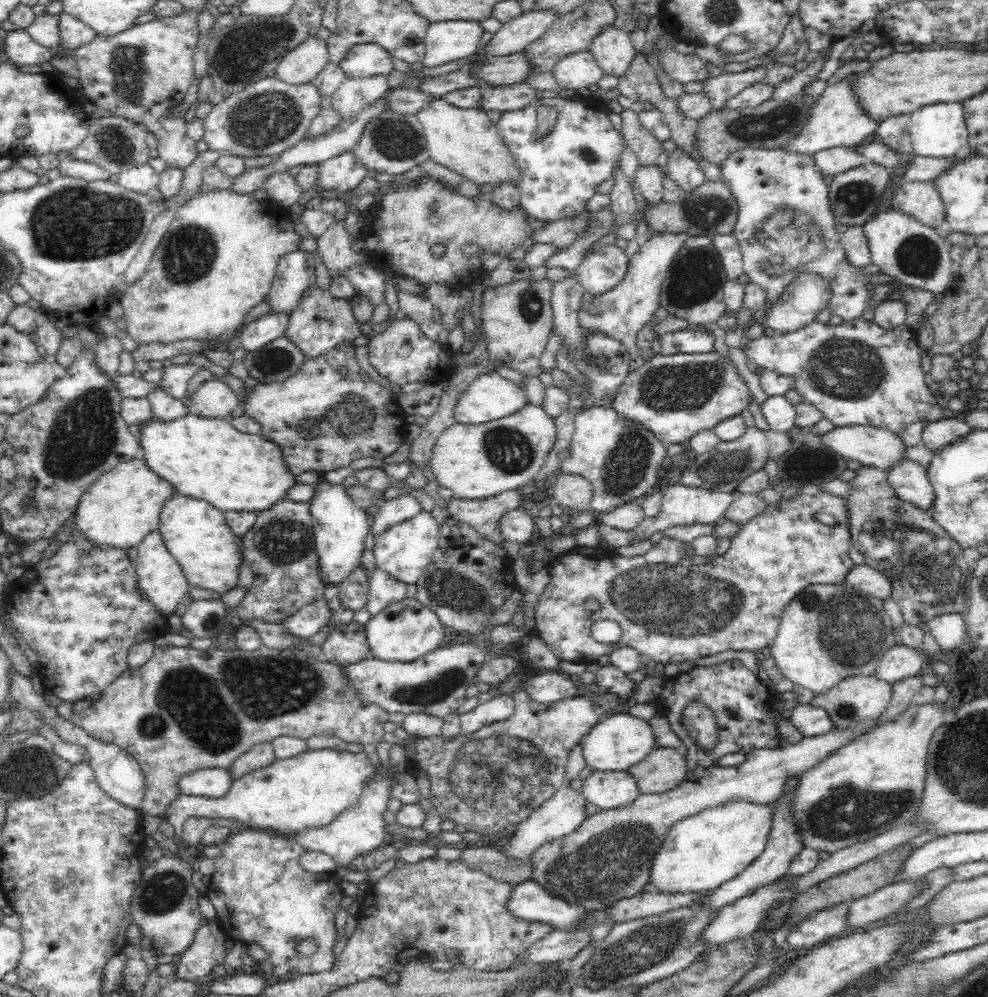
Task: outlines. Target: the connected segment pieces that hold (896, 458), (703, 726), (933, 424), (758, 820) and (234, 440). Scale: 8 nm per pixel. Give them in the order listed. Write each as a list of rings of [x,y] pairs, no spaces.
[[[856,425],[835,426],[830,432],[823,434],[821,439],[832,452],[849,460],[858,460],[863,465],[876,467],[886,474],[892,467],[901,463],[904,457],[907,457],[905,442],[901,437],[886,429]]]
[[[690,702],[683,710],[681,721],[688,736],[702,749],[712,750],[718,742],[716,717],[701,702]]]
[[[945,416],[940,420],[928,421],[922,432],[923,441],[932,452],[950,444],[954,439],[962,438],[972,432],[972,428],[961,416]]]
[[[746,800],[726,802],[675,822],[653,858],[649,883],[660,893],[706,892],[738,876],[763,853],[774,809]]]
[[[188,412],[172,422],[153,419],[142,426],[138,439],[141,456],[154,474],[168,481],[180,494],[205,500],[222,512],[265,511],[277,500],[284,499],[296,484],[296,475],[287,468],[281,448],[276,443],[264,440],[261,435],[240,432],[220,418],[206,418]]]

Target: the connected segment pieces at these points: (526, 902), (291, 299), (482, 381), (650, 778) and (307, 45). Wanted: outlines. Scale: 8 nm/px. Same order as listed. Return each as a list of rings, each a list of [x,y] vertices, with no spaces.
[[[531,878],[515,884],[507,901],[510,915],[528,922],[548,923],[560,930],[575,930],[588,914],[580,904],[552,896]]]
[[[301,249],[286,253],[279,258],[276,279],[266,300],[272,313],[290,314],[300,304],[304,292],[317,284],[314,266],[316,262],[313,253]]]
[[[494,371],[479,374],[460,394],[454,408],[454,418],[461,424],[484,424],[490,420],[498,420],[503,416],[514,414],[523,406],[526,406],[527,396],[514,381],[508,380]]]
[[[654,747],[642,762],[627,772],[636,779],[642,794],[652,794],[677,787],[689,770],[685,756],[675,748]]]
[[[308,36],[289,50],[275,68],[275,76],[286,84],[306,84],[314,80],[329,61],[327,41]]]

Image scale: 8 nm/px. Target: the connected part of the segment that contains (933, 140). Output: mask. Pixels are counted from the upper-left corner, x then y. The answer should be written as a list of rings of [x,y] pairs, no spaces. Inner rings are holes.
[[[941,102],[921,106],[909,113],[909,133],[913,145],[913,154],[916,156],[940,159],[956,156],[960,147],[968,145],[969,132],[963,104]]]

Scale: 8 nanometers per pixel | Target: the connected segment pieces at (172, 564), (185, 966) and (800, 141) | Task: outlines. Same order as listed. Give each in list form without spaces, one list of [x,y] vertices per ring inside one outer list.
[[[159,529],[144,536],[144,540],[137,546],[138,558],[135,564],[139,588],[144,590],[154,606],[166,615],[175,611],[177,604],[184,598],[184,594],[192,587],[184,574],[181,564],[170,554],[164,544]]]
[[[216,920],[200,925],[200,928],[196,930],[194,940],[175,963],[177,969],[173,978],[195,981],[197,978],[208,976],[214,966],[226,964],[228,952],[224,945],[226,939],[225,932]]]
[[[848,74],[840,82],[828,85],[813,104],[806,124],[783,150],[813,156],[816,152],[830,148],[855,147],[860,145],[866,136],[876,132],[882,120],[872,120],[861,108],[858,97],[853,91],[853,82],[856,79],[857,74]]]

